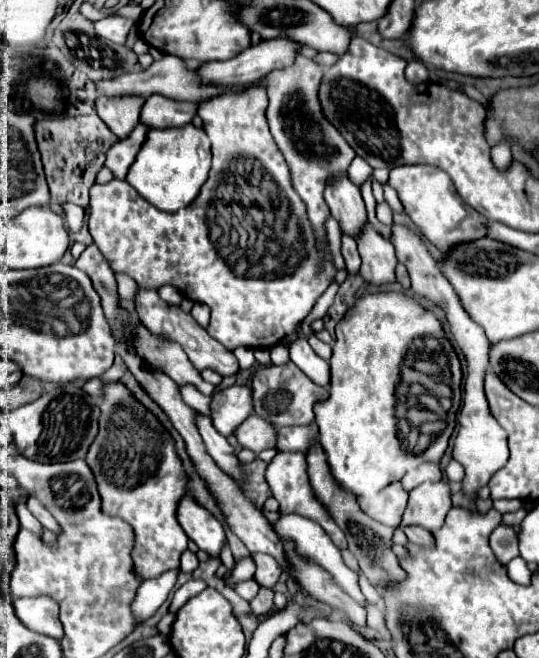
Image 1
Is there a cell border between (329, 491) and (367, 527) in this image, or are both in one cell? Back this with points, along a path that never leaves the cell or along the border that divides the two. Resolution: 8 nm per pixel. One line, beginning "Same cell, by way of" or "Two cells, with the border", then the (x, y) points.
Same cell, by way of (331, 503), (366, 524)

